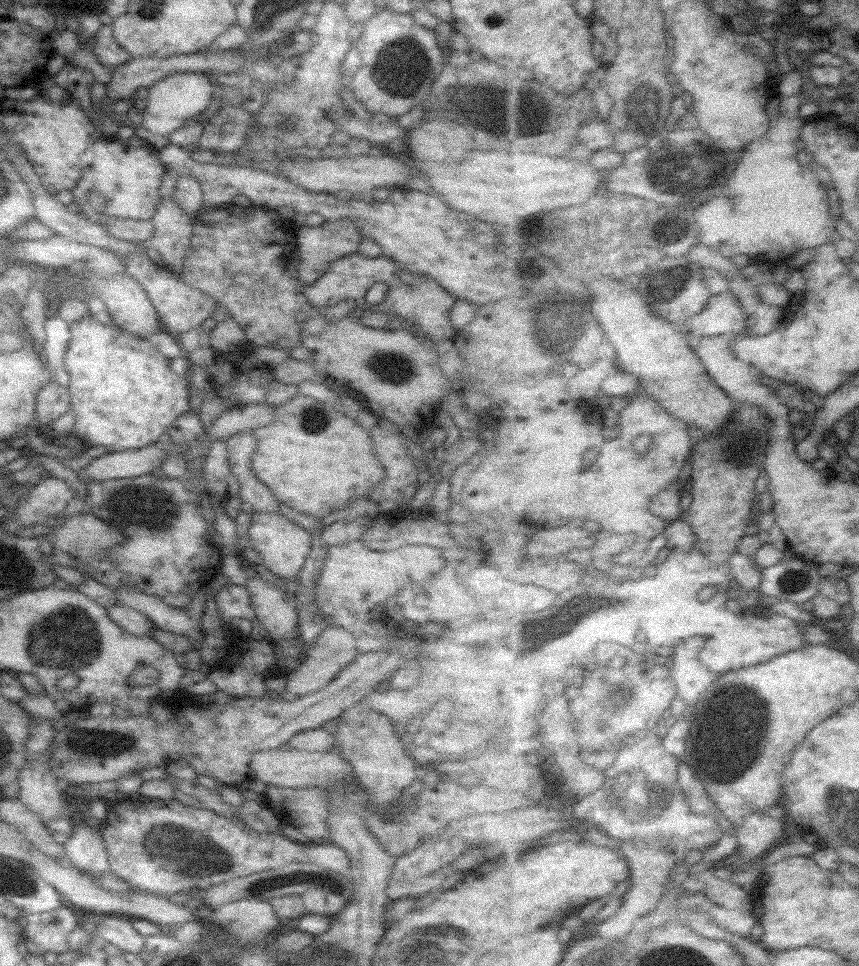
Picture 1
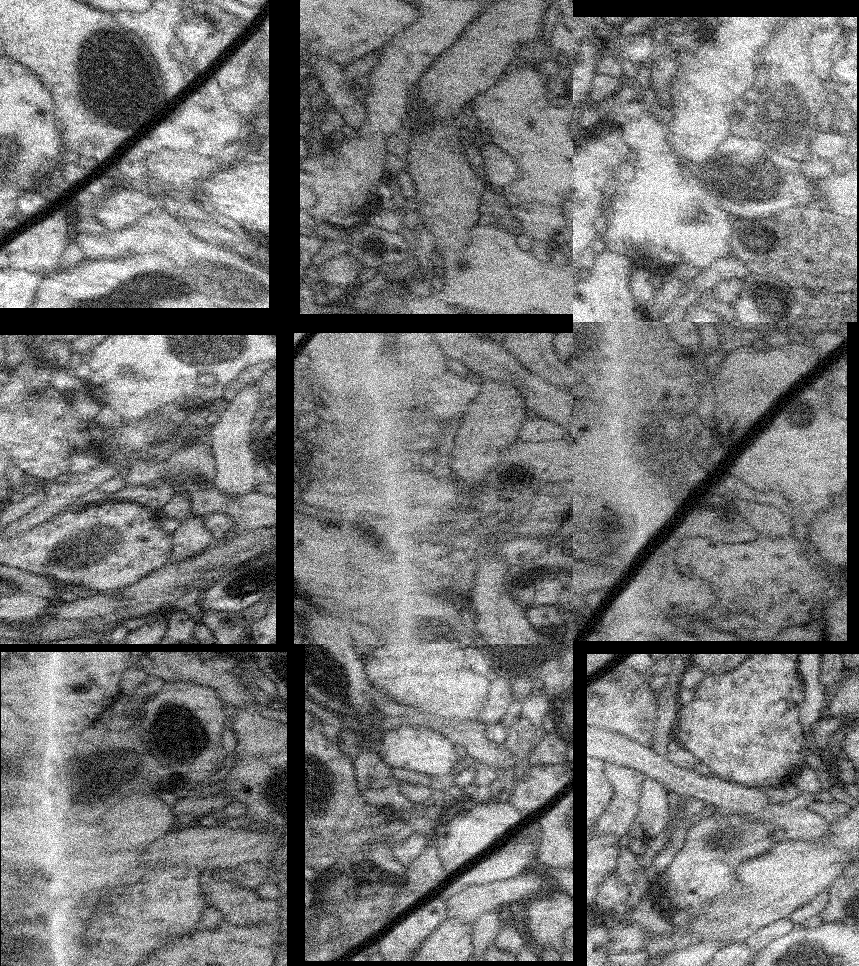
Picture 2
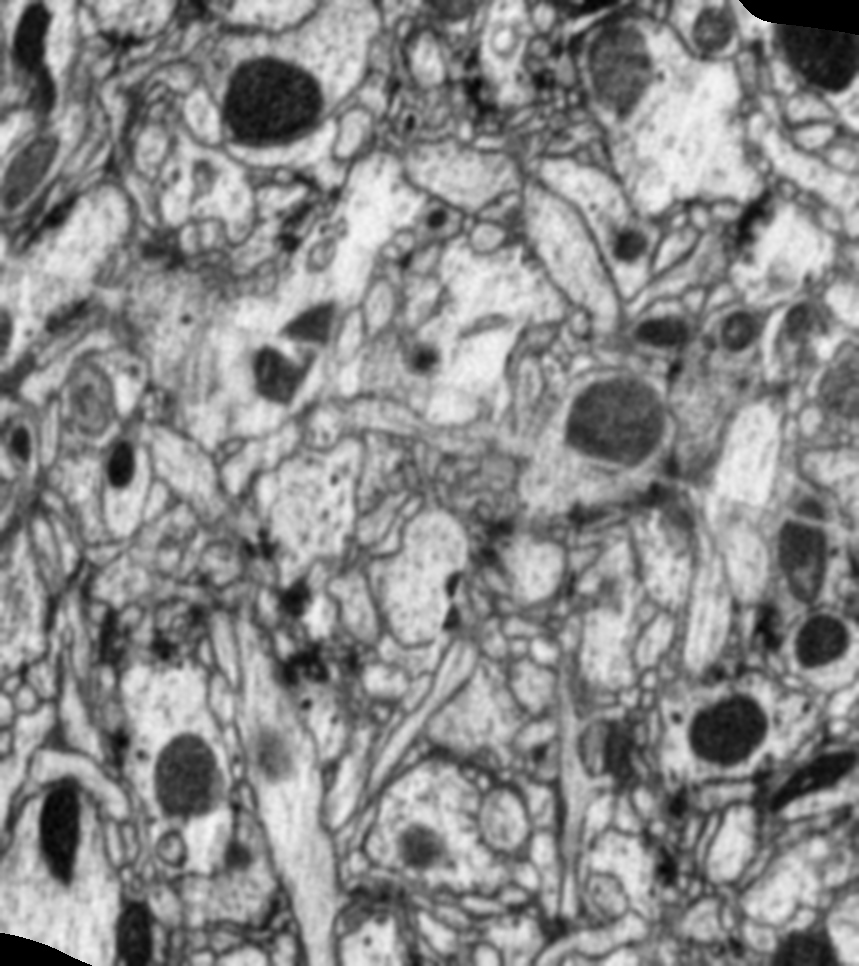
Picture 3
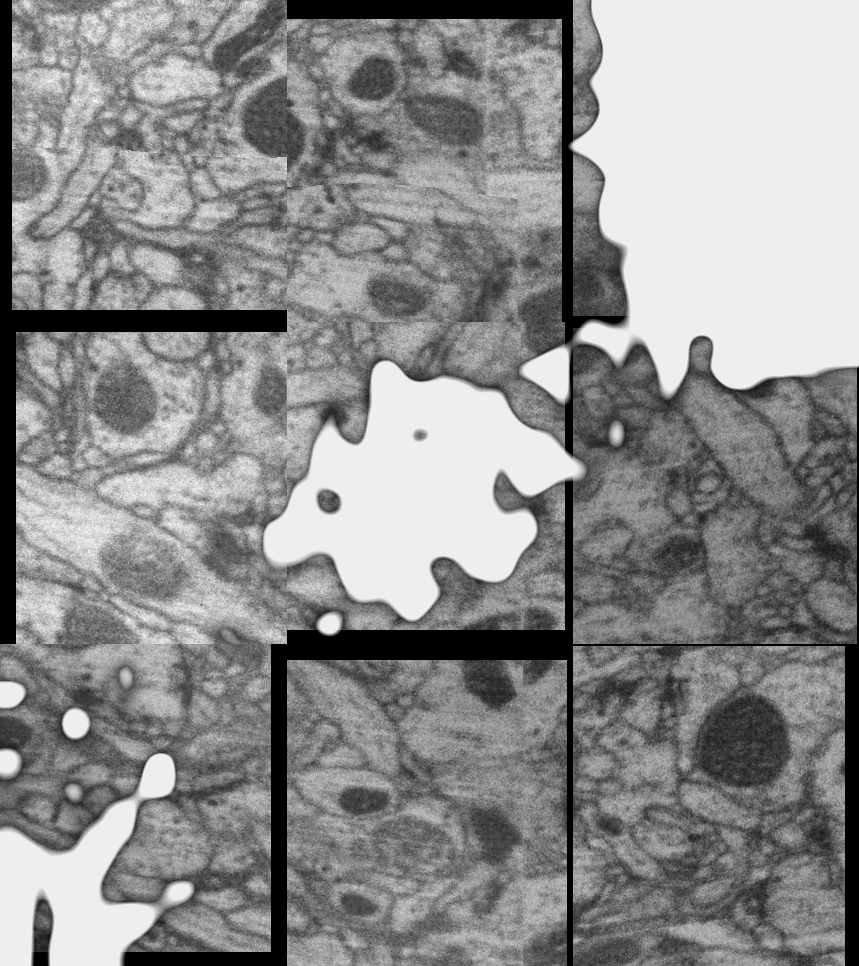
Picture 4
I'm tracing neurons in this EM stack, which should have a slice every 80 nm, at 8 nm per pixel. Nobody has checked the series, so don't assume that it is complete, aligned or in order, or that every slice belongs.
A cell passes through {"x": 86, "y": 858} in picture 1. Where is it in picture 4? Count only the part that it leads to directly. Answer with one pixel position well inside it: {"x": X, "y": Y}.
{"x": 71, "y": 818}

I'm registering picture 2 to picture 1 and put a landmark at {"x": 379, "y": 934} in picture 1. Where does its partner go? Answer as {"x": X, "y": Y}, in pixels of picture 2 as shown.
{"x": 482, "y": 627}

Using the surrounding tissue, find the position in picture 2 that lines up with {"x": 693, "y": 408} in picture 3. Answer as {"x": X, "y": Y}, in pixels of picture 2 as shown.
{"x": 844, "y": 262}

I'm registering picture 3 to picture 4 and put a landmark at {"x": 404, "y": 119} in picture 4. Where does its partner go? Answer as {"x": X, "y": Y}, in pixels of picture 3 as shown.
{"x": 791, "y": 601}

